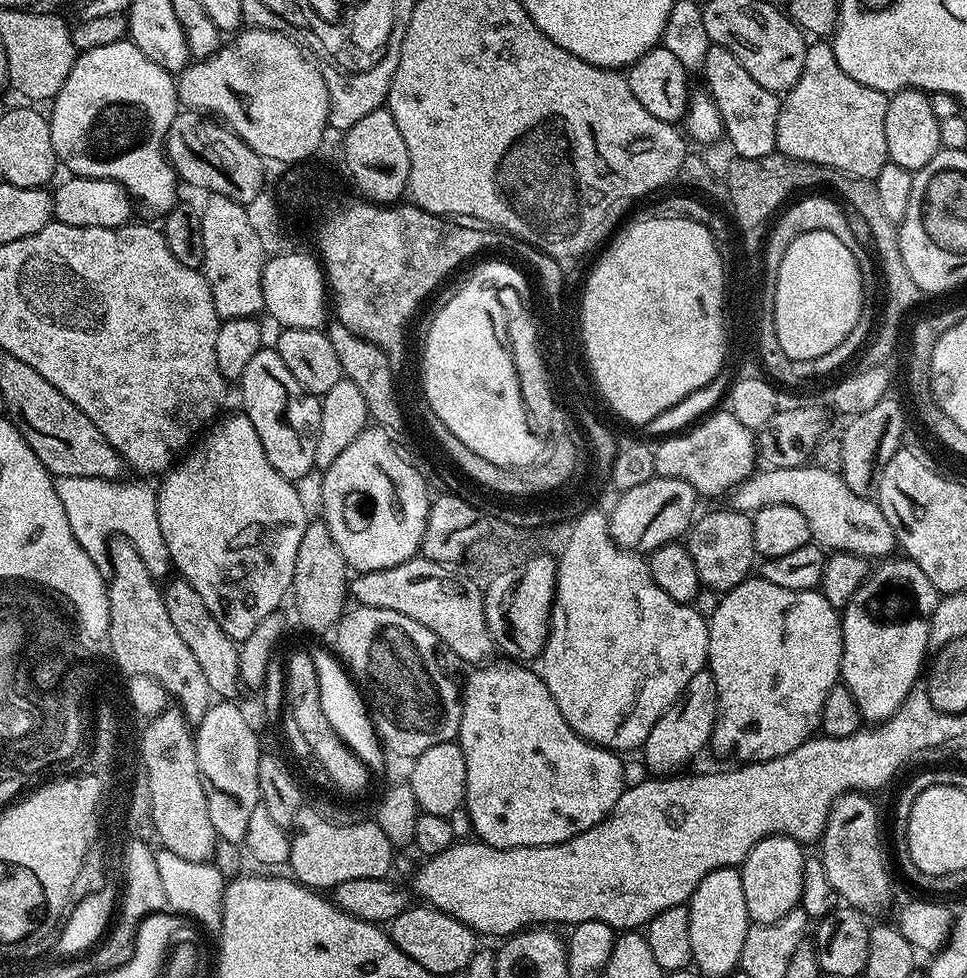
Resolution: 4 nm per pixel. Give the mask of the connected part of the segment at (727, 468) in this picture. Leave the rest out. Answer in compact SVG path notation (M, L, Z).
M727 410L713 411L711 415L699 421L695 426L689 427L683 434L663 437L654 448L656 475L684 479L704 498L720 496L723 492L724 495L731 493L737 484L741 484L747 476L752 475L757 464L758 440L753 429L742 426L742 422L738 422L738 418L734 418Z

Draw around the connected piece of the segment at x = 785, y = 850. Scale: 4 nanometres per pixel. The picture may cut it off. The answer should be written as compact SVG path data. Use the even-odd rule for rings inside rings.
M767 836L750 850L743 864L739 865L742 878L742 894L746 894L746 910L752 924L778 922L778 918L790 914L800 903L802 894L802 870L806 859L800 841L789 836Z

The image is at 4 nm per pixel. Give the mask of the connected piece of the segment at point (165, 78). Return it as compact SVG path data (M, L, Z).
M125 38L109 44L108 46L98 46L97 49L86 50L80 52L70 70L69 77L63 83L61 92L51 101L50 107L50 134L54 142L54 150L56 151L57 161L61 165L64 164L67 170L74 176L85 176L86 178L102 178L103 180L113 180L120 185L129 197L134 201L135 207L140 208L148 216L157 216L163 218L168 215L171 208L175 208L178 203L176 197L176 184L178 185L178 177L176 171L172 169L172 163L168 160L168 153L164 151L164 143L168 137L170 126L174 122L178 111L178 97L176 94L177 81L174 79L173 73L162 70L162 66L158 66L154 62L150 62L150 58L146 58L146 54L142 54L142 50L138 50L138 46L134 46L131 40Z

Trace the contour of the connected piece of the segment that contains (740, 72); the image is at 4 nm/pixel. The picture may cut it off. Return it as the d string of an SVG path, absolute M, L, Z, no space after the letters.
M709 43L702 69L703 87L712 97L714 106L718 106L718 114L722 118L724 136L732 143L735 155L739 158L766 158L777 151L776 135L778 134L778 114L781 97L775 92L766 90L750 78L746 66L730 54L722 46Z

